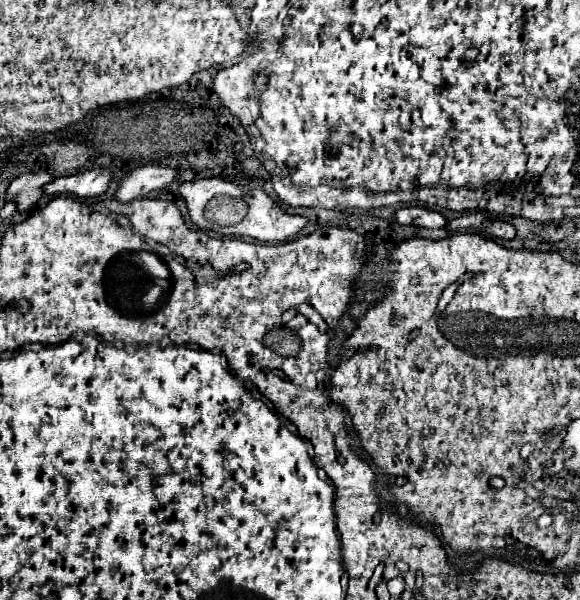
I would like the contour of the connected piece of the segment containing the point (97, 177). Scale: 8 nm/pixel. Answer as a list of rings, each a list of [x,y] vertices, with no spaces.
[[[94,168],[94,170],[86,170],[74,176],[62,176],[56,178],[54,182],[50,182],[46,186],[48,194],[70,194],[76,198],[92,198],[92,196],[100,196],[108,190],[110,184],[110,172],[102,170],[102,168]]]

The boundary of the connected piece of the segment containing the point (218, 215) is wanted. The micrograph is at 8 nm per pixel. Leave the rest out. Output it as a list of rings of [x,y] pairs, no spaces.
[[[202,178],[192,182],[182,182],[180,198],[186,202],[192,222],[200,230],[210,230],[222,236],[236,238],[254,238],[260,242],[284,242],[296,236],[304,226],[304,216],[292,216],[280,210],[280,206],[262,190],[248,190],[244,186],[236,186],[222,178]]]

